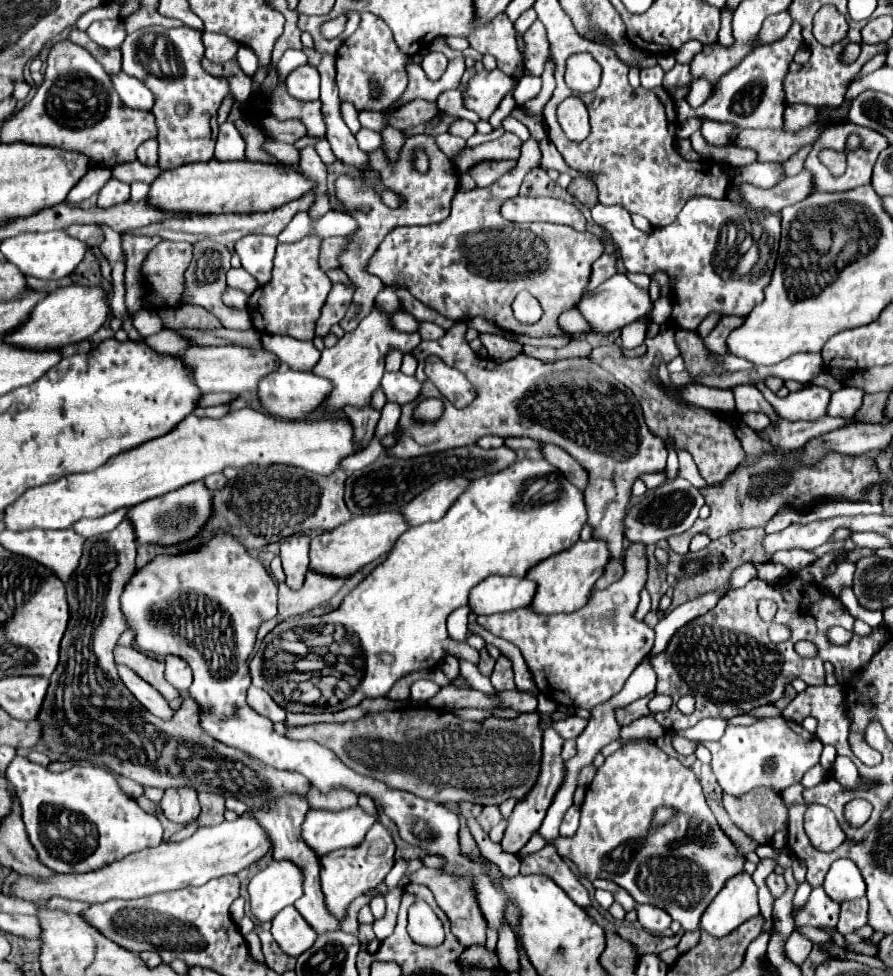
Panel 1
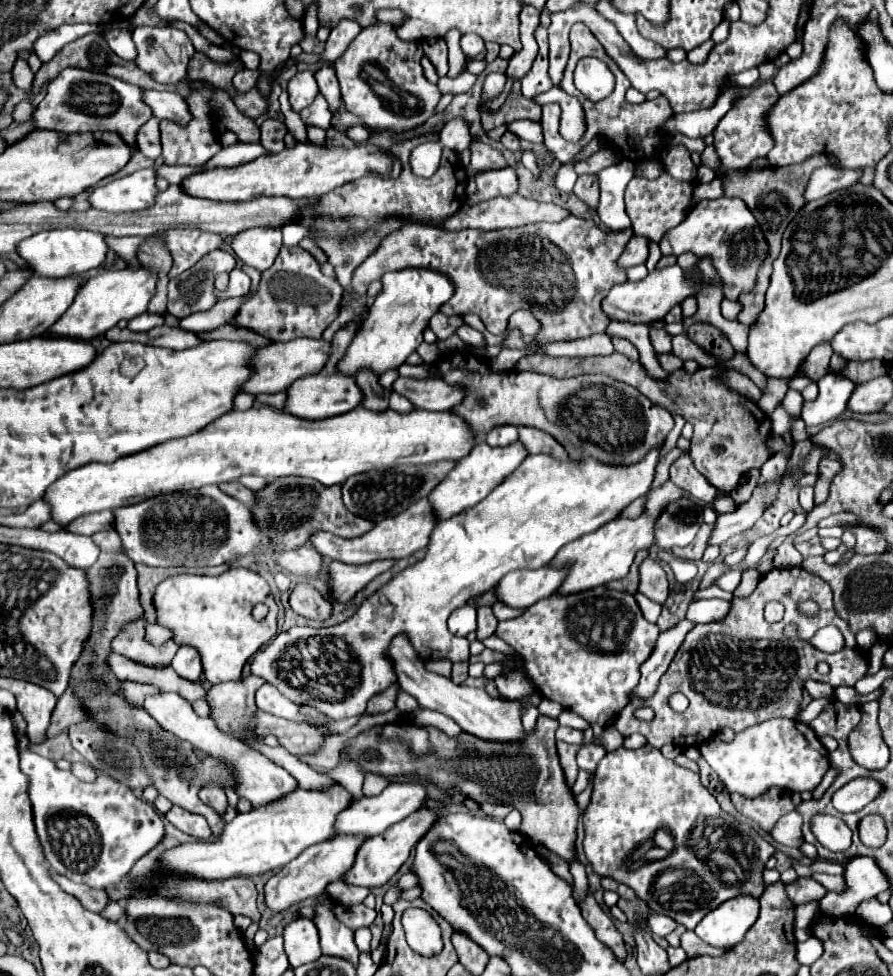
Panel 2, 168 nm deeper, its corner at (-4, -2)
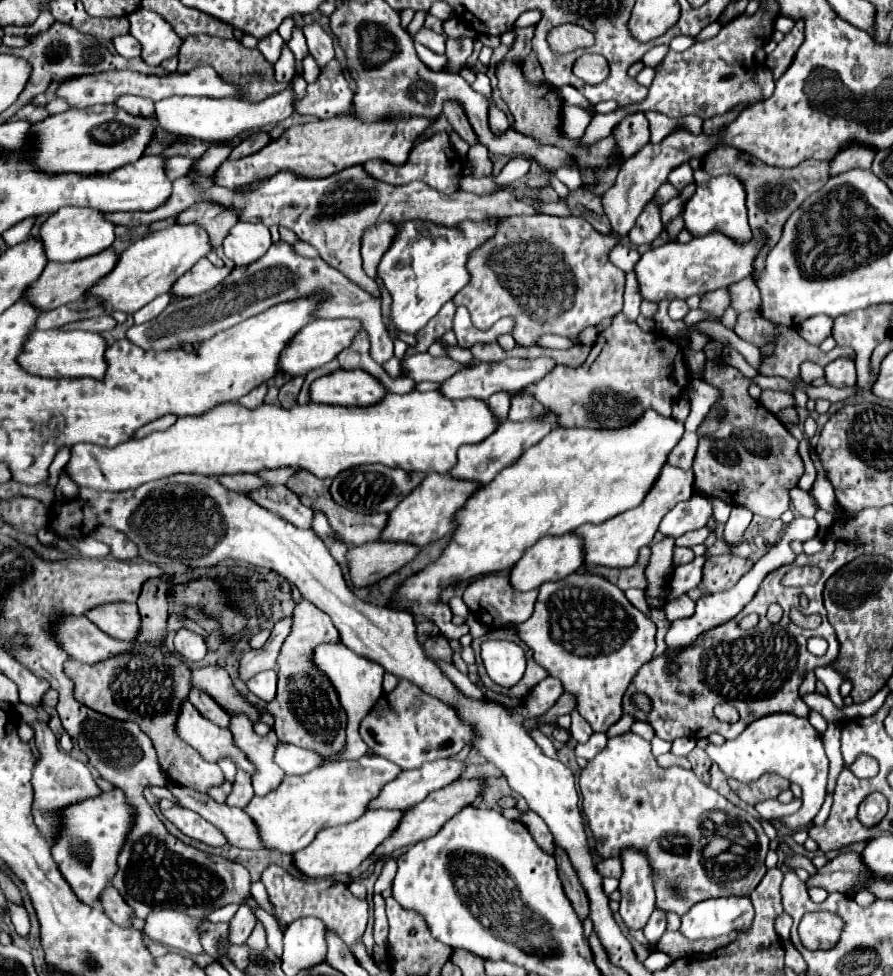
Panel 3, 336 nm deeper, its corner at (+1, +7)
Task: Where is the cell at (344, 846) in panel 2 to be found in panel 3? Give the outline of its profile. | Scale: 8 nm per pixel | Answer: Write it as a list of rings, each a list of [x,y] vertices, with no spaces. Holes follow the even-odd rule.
[[[378,809],[378,811],[366,811],[362,817],[358,817],[356,821],[348,825],[322,829],[306,849],[292,853],[292,865],[308,879],[326,879],[340,873],[348,875],[356,871],[360,863],[370,857],[376,845],[380,845],[380,841],[384,841],[384,837],[388,837],[392,829],[396,829],[400,817],[402,817],[402,811]]]

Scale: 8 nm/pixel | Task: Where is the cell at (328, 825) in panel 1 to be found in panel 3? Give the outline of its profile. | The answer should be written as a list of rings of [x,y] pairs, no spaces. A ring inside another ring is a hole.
[[[440,759],[412,771],[402,771],[394,781],[380,789],[380,793],[368,803],[368,809],[404,811],[426,799],[432,791],[456,781],[462,771],[464,763],[452,759]]]

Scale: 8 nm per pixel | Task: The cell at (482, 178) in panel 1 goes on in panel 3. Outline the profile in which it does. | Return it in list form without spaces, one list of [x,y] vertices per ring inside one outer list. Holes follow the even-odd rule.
[[[448,103],[448,105],[444,105],[444,115],[446,115],[448,121],[452,123],[454,131],[456,131],[468,145],[476,145],[476,143],[478,143],[478,137],[476,137],[472,125],[468,123],[466,115],[462,113],[460,105],[456,105],[456,103]]]

